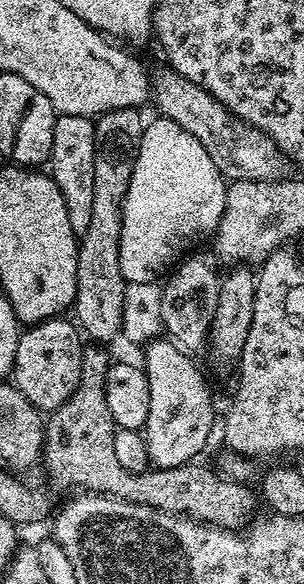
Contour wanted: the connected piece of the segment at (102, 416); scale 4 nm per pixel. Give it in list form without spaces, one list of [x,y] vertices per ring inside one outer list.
[[[88,342],[82,349],[81,379],[73,395],[61,407],[52,410],[44,422],[44,438],[42,448],[42,464],[52,485],[57,489],[76,489],[99,493],[103,496],[121,498],[127,502],[147,505],[163,513],[188,516],[191,520],[203,524],[215,525],[223,529],[238,530],[244,528],[255,515],[253,511],[257,497],[244,482],[237,482],[224,477],[220,472],[199,465],[200,462],[187,462],[175,468],[151,469],[145,473],[129,473],[118,462],[114,454],[115,420],[109,412],[109,403],[105,400],[105,379],[111,366],[111,358],[106,349],[98,342]]]

